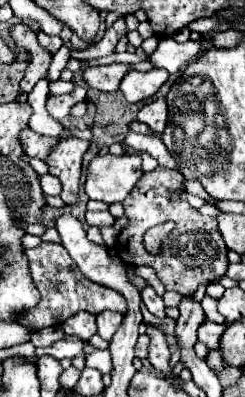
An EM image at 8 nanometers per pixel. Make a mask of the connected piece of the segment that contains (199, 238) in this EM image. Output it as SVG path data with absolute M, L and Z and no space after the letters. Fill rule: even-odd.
M157 167L151 173L143 173L141 183L131 191L129 199L123 201L125 217L129 225L121 229L117 235L117 255L127 265L147 265L153 267L157 277L163 281L167 291L177 291L181 295L195 293L199 285L217 281L227 271L227 247L217 229L217 221L213 217L203 217L197 209L193 209L187 201L171 199L171 193L183 187L183 175L175 169ZM165 221L173 221L175 229L163 243L161 253L149 253L143 243L143 235L147 229L161 225Z

